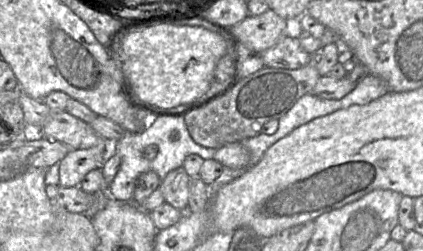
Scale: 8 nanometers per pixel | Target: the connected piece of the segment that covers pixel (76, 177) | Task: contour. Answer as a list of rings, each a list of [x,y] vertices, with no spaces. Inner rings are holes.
[[[101,141],[98,145],[86,148],[70,150],[59,161],[59,186],[79,186],[85,175],[102,165],[114,154],[114,143]]]

